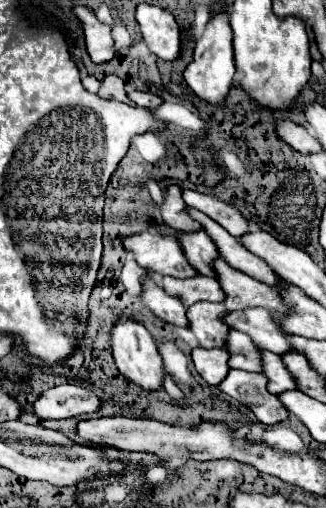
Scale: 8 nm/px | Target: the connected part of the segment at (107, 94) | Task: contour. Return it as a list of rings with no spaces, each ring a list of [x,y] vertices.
[[[106,75],[106,77],[104,77],[98,95],[104,97],[104,99],[114,99],[114,101],[122,101],[122,103],[132,105],[132,101],[126,97],[124,81],[122,81],[120,77],[116,77],[116,75]]]

